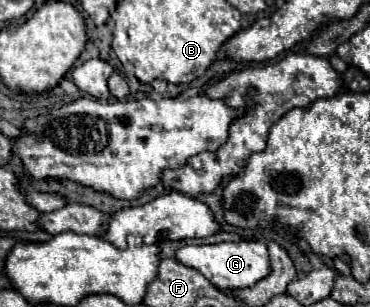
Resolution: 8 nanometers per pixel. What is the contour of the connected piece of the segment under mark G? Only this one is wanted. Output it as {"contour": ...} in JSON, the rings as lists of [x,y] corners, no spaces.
{"contour":[[[240,241],[240,243],[214,243],[214,245],[184,245],[176,251],[176,261],[202,273],[218,289],[238,289],[252,287],[256,281],[270,273],[268,249],[258,241]]]}

